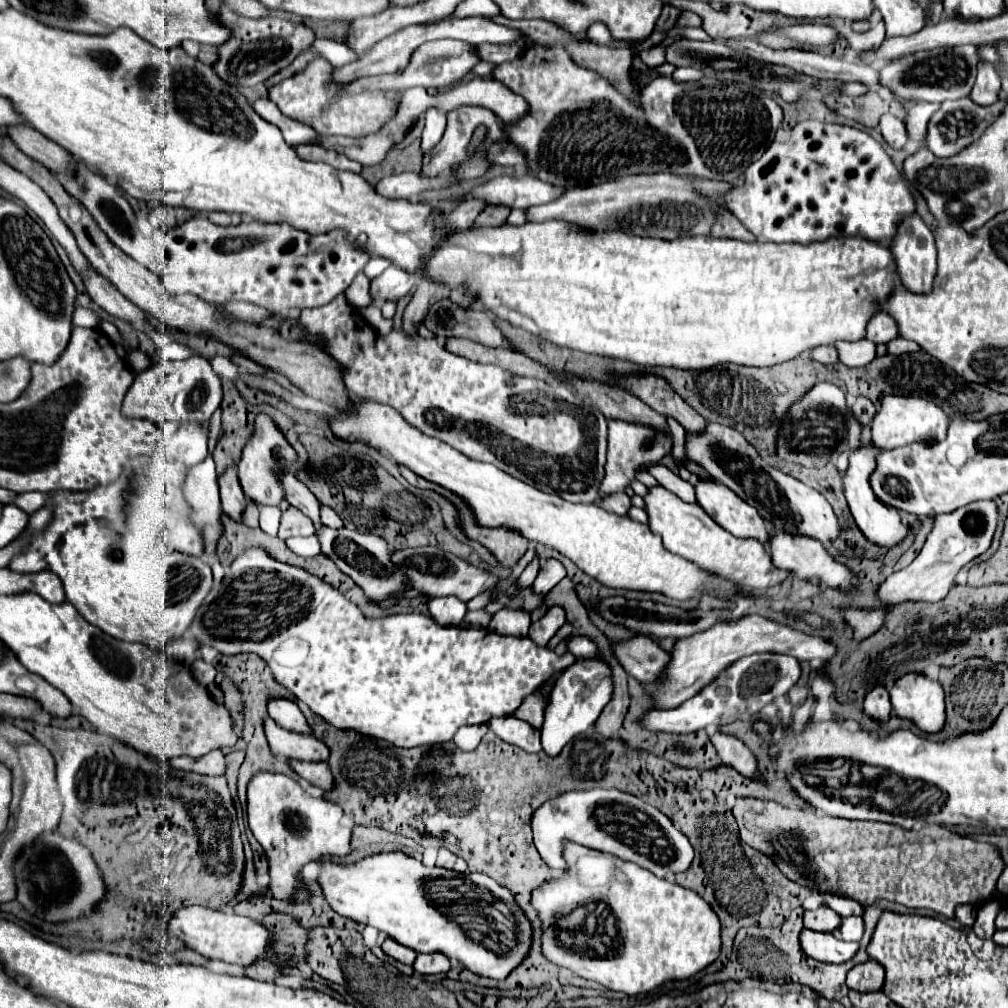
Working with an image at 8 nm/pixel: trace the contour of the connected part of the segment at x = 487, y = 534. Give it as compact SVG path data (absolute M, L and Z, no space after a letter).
M460 500L454 506L458 508L460 526L466 532L466 536L490 548L490 552L500 560L502 566L514 566L522 558L522 554L528 550L528 540L522 534L508 530L504 526L498 526L498 528L480 526L464 500Z

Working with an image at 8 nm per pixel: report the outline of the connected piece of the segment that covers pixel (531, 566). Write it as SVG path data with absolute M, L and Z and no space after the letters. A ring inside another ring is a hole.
M535 556L534 559L527 565L527 567L522 572L518 579L518 588L524 589L527 587L532 587L534 580L538 574L540 567L539 556Z

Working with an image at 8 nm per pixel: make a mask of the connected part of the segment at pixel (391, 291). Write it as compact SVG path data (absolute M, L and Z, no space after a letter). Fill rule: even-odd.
M390 266L376 278L376 282L370 280L370 296L376 304L390 302L390 300L400 300L404 294L410 292L412 286L422 280L422 268L418 266L416 272L404 272L398 266Z

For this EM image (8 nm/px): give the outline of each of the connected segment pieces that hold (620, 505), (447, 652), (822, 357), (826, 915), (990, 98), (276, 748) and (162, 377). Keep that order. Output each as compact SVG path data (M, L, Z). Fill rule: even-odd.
M616 492L616 494L608 494L608 496L598 496L598 506L608 510L608 512L614 512L614 514L620 514L624 516L626 510L630 508L630 498L626 492Z
M258 546L244 550L230 564L228 574L220 584L212 586L188 630L200 644L212 646L224 656L244 652L260 656L272 670L274 680L308 704L310 710L328 724L388 740L400 748L450 742L462 726L510 716L522 700L554 672L562 672L576 662L570 652L556 656L530 638L502 636L488 628L440 626L430 616L418 612L366 618L354 602L348 602L348 598L328 586L328 582L314 578L314 574L308 574L300 566L272 558Z
M818 346L810 352L810 358L820 362L820 364L834 364L838 362L838 354L836 354L836 348L834 346Z
M820 906L818 910L804 910L804 926L818 932L834 932L840 926L840 916L828 906Z
M978 62L978 80L970 92L970 98L980 106L994 104L1000 98L1000 76L992 62Z
M272 718L264 722L268 744L274 756L282 756L286 760L300 760L300 762L326 762L328 760L328 746L314 738L314 734L296 734L280 728Z
M192 356L188 360L160 360L148 370L136 374L130 386L122 414L128 418L146 418L156 422L166 434L178 430L184 422L208 420L222 402L222 382L206 358Z

